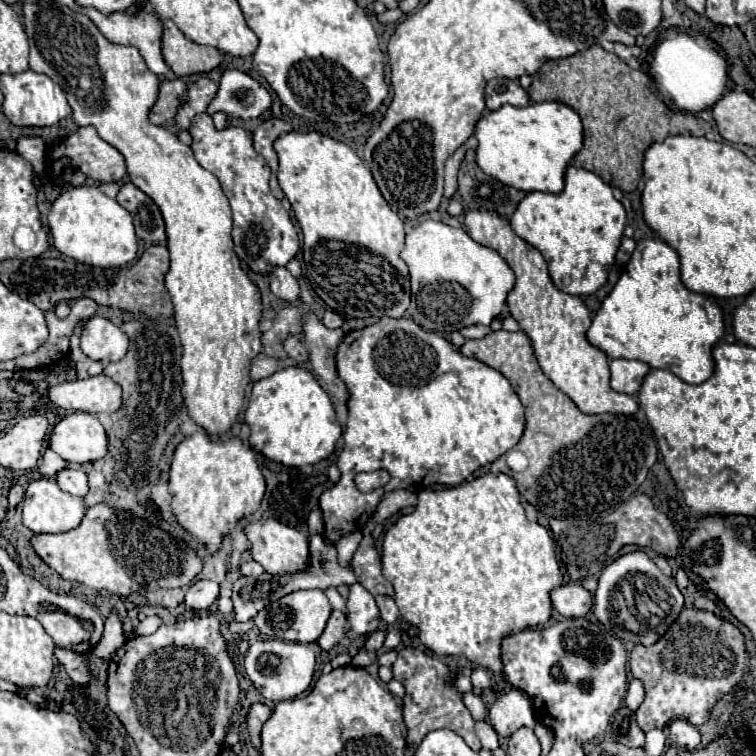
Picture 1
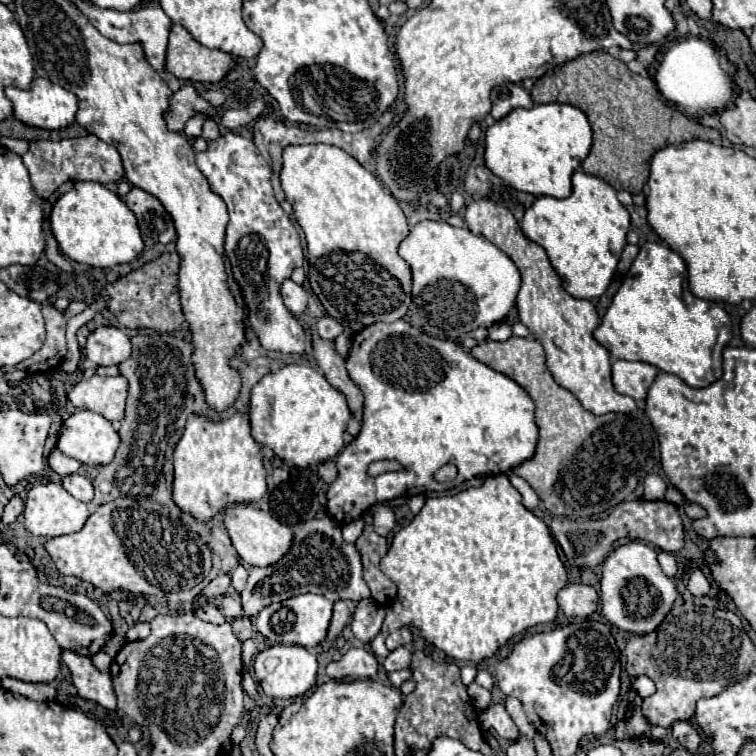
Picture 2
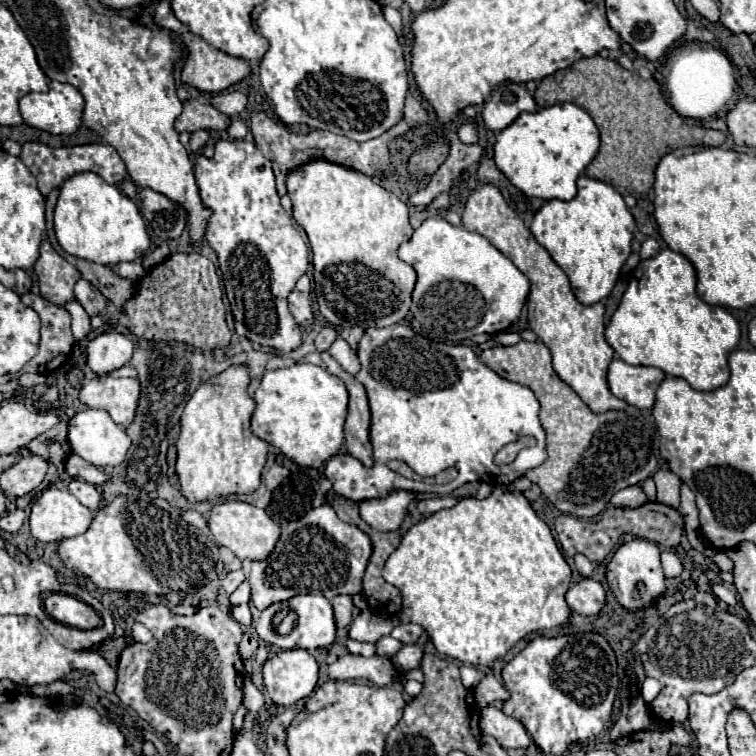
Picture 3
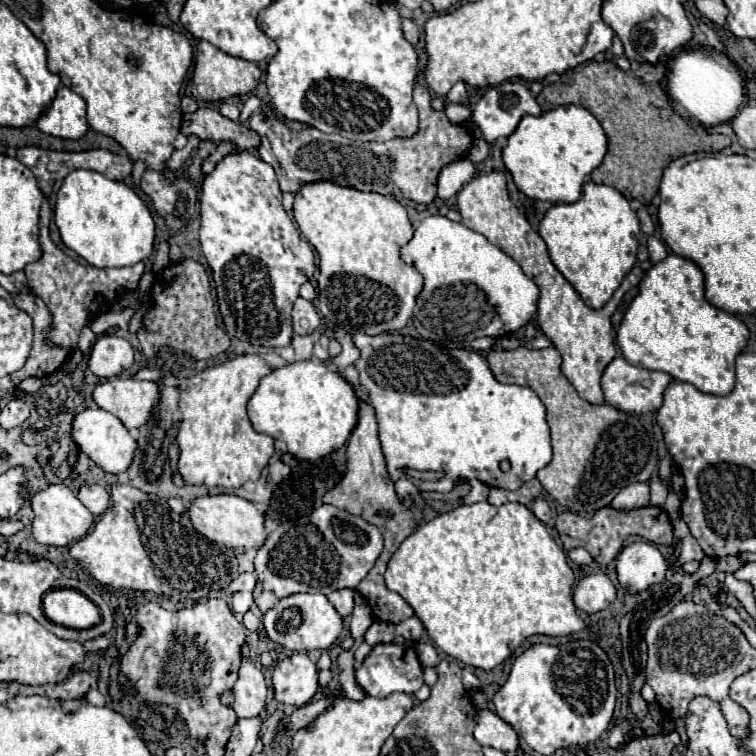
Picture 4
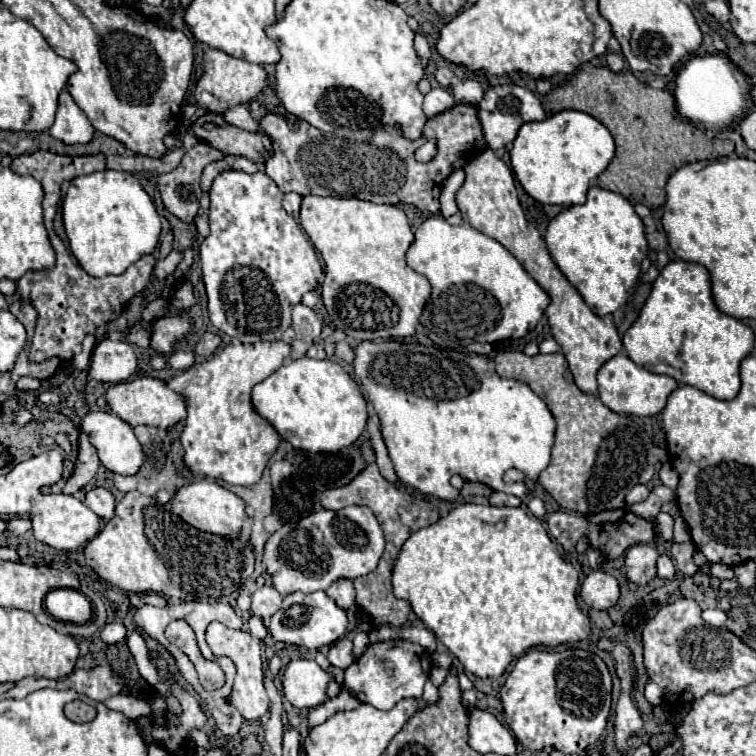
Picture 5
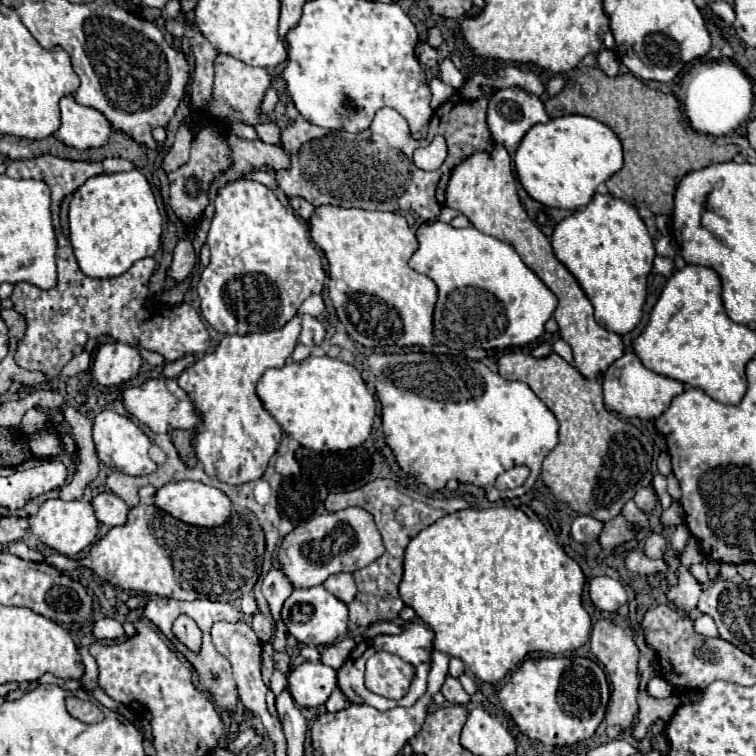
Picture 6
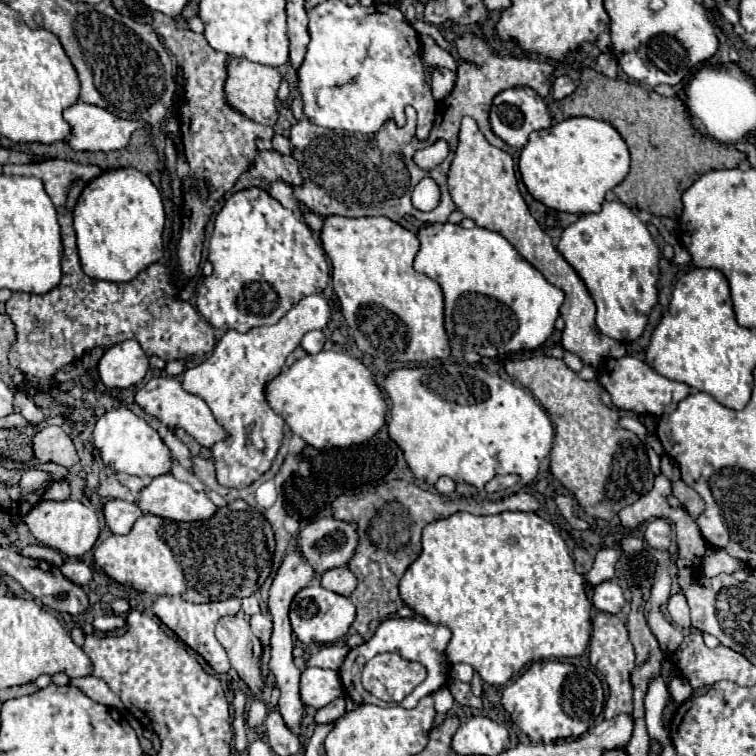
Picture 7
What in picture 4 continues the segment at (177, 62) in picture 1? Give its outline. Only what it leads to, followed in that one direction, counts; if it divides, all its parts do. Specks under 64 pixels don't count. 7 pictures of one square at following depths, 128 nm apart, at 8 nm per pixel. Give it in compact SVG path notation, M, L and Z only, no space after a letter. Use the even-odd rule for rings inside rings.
M206 40L198 42L198 50L196 50L196 64L194 64L194 74L191 79L191 94L201 102L218 102L218 100L228 100L228 98L236 98L236 96L244 96L250 94L258 80L260 80L262 72L258 68L258 64L230 56L222 50L218 50L216 46L212 46Z

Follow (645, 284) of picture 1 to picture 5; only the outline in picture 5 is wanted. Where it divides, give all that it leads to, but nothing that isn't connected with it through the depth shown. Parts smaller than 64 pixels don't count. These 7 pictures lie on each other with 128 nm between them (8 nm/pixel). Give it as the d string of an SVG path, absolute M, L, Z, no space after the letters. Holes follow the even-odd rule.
M676 260L662 268L638 320L622 342L628 356L646 370L672 376L718 400L734 400L740 392L740 362L754 348L754 332L716 308L710 274L702 264ZM668 348L676 348L676 356L668 358Z

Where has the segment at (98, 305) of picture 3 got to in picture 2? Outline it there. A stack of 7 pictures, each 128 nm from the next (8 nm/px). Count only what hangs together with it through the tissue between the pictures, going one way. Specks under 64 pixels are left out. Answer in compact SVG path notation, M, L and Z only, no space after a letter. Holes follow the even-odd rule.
M44 221L44 232L46 234L46 256L49 261L56 264L60 270L68 272L74 276L74 270L72 270L72 264L58 252L58 246L56 246L56 240L52 234L52 228L49 221Z

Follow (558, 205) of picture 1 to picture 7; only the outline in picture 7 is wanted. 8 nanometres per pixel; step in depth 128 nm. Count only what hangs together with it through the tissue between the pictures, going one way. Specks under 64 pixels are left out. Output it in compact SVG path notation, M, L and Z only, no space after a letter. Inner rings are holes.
M604 202L598 214L584 214L578 222L570 224L558 242L558 252L566 258L566 262L578 272L578 276L586 282L594 302L596 302L596 326L602 334L618 340L618 342L634 342L642 336L648 314L658 302L658 278L660 278L660 250L652 240L644 222L638 220L636 214L622 202Z

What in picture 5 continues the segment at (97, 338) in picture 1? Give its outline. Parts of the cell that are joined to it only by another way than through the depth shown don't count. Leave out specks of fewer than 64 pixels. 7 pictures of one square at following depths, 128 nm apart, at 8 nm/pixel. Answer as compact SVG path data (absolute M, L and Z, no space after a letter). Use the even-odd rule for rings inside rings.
M104 338L92 352L90 378L106 384L126 382L138 366L136 354L128 342Z

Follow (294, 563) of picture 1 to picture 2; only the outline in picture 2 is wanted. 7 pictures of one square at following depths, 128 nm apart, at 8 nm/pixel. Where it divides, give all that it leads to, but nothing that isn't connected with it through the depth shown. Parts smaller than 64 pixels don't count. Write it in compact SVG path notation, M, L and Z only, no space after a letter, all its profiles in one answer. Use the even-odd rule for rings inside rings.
M232 504L224 510L224 526L228 530L228 536L238 552L238 556L250 564L250 566L268 566L280 560L290 544L292 544L292 530L284 524L280 524L272 514L258 510L250 504Z

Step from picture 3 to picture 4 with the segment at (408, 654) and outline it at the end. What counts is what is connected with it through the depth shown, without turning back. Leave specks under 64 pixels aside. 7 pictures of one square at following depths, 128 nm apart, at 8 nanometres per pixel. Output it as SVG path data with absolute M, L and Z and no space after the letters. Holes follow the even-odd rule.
M418 642L414 648L416 648L418 656L420 656L420 664L432 666L432 668L436 668L436 666L440 664L438 650L436 650L432 644L428 644L428 642Z

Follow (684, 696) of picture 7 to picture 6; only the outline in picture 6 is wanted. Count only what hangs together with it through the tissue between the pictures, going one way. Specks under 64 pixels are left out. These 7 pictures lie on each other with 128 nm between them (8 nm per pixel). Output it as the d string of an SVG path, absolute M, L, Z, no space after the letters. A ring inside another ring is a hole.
M654 676L648 684L648 694L654 698L668 698L668 696L676 696L676 688L662 676Z

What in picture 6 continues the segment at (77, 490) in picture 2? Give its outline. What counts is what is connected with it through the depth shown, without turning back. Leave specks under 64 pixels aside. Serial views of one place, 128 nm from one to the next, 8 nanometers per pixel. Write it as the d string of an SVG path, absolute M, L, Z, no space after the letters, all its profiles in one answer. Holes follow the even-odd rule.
M102 492L102 494L94 496L92 508L96 512L96 518L110 528L124 526L128 520L128 512L130 512L130 506L112 492Z

